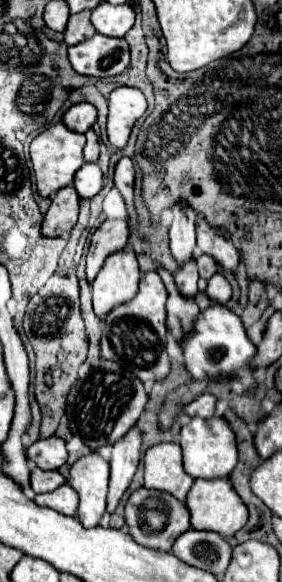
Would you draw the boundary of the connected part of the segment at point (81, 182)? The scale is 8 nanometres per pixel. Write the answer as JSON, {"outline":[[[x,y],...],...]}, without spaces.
{"outline":[[[84,163],[74,177],[74,189],[78,191],[80,199],[92,199],[104,187],[104,175],[96,163]]]}

